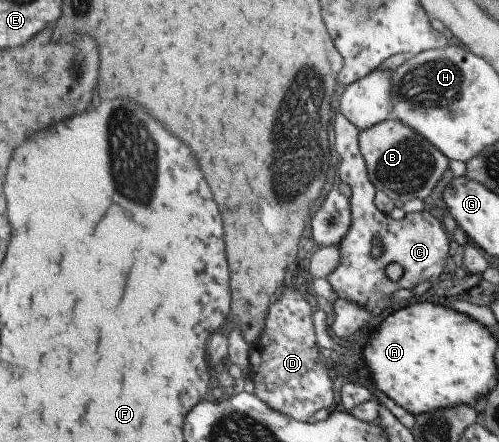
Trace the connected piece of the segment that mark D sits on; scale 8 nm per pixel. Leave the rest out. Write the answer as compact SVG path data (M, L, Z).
M295 285L285 287L270 308L269 321L259 343L251 349L249 376L256 385L255 392L278 411L299 421L306 421L319 408L333 404L333 380L329 366L317 346L317 336L311 320L307 296Z

